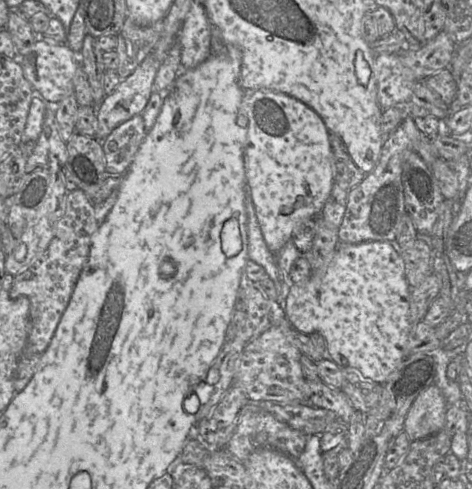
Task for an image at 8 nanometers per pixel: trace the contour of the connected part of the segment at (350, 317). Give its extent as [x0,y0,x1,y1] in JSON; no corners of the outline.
[284,243,413,385]

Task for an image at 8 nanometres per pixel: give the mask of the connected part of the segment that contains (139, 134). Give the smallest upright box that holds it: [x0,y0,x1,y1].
[101,115,147,175]

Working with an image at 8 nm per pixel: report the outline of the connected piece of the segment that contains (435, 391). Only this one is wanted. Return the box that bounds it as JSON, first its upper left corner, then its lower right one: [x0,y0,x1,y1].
[403,384,448,442]

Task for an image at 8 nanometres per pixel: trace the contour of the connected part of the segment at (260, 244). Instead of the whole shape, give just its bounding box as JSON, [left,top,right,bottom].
[246,196,279,282]

